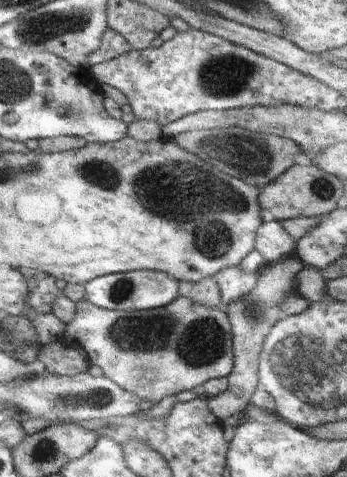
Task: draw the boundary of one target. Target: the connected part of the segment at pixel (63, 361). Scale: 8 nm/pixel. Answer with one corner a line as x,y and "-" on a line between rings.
62,342
41,344
36,358
44,364
47,372
57,376
76,376
90,366
77,350

